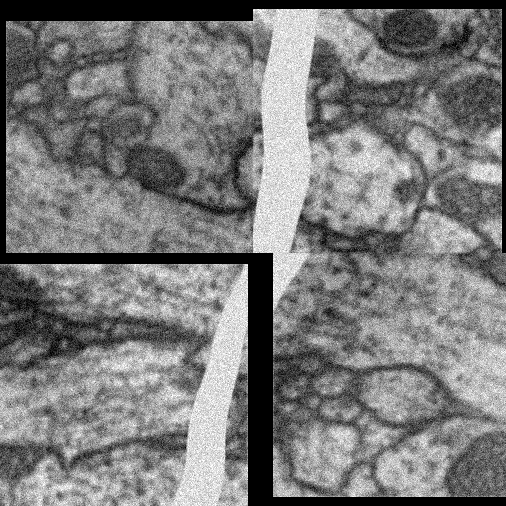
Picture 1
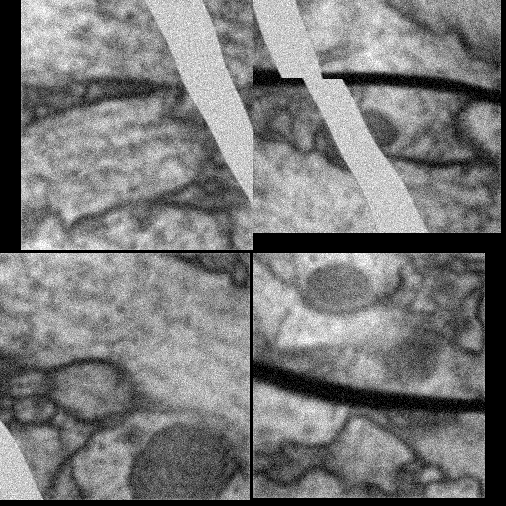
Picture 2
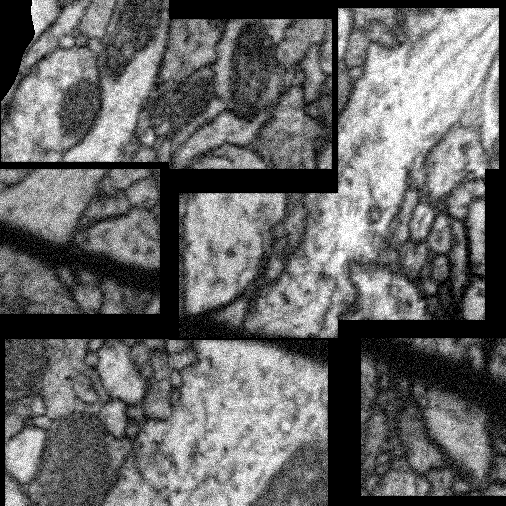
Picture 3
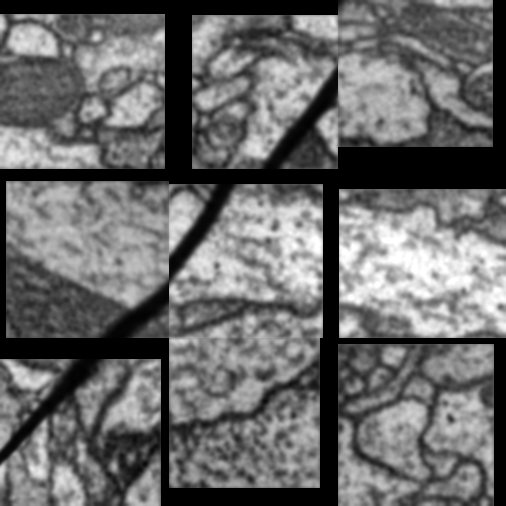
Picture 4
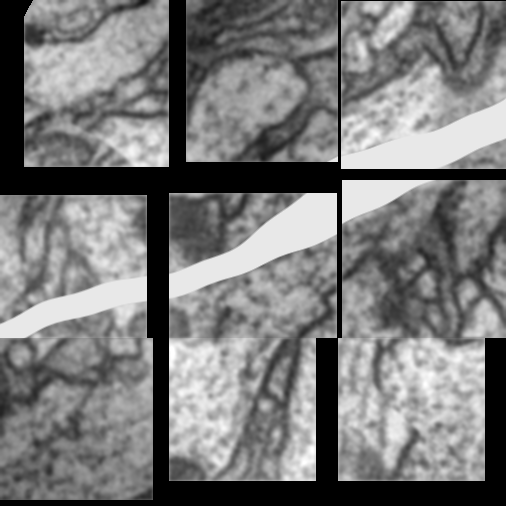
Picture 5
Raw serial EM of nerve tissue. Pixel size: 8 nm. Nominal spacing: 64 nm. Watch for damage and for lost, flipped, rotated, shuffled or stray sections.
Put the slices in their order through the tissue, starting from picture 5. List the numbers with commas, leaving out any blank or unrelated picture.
5, 4, 3, 2, 1

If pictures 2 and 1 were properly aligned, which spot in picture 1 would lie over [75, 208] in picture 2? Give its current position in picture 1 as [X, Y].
[78, 445]

